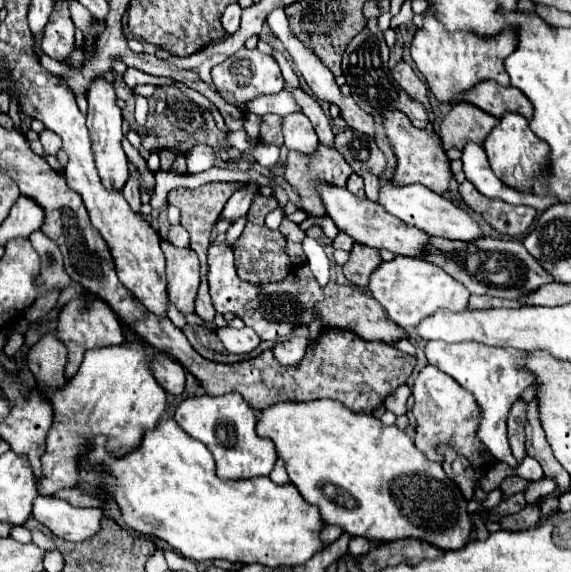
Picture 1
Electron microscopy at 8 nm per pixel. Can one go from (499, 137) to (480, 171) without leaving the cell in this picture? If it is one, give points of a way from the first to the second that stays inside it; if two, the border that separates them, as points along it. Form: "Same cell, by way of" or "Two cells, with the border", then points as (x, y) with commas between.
Two cells, with the border (483, 146), (488, 157), (490, 168), (492, 168), (494, 174), (506, 186), (509, 186), (514, 190), (519, 190), (521, 193), (531, 193)

